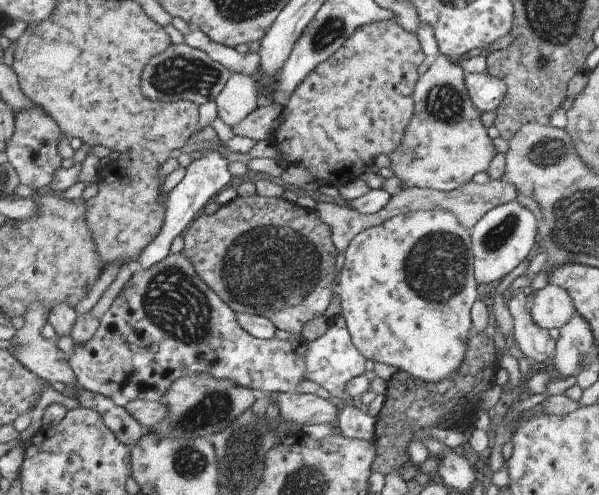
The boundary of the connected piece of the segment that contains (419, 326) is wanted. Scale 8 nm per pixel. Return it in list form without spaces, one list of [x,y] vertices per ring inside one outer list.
[[[421,210],[415,213],[398,215],[384,224],[361,232],[346,251],[346,261],[341,273],[342,314],[348,321],[348,326],[357,347],[374,362],[379,361],[397,367],[399,371],[406,371],[412,376],[426,382],[444,383],[449,374],[455,374],[463,361],[469,339],[471,327],[471,305],[477,299],[477,285],[473,277],[473,252],[471,251],[469,229],[464,226],[458,217],[449,210]]]

